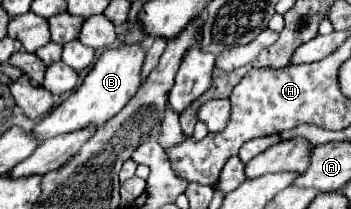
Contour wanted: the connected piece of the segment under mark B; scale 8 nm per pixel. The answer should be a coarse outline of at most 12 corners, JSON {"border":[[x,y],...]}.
{"border":[[139,44],[105,50],[31,134],[103,126],[141,86]]}

